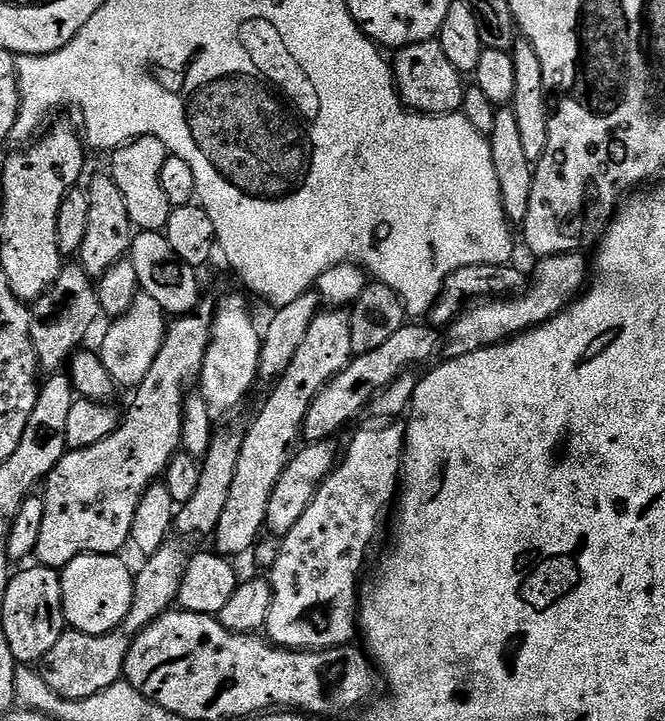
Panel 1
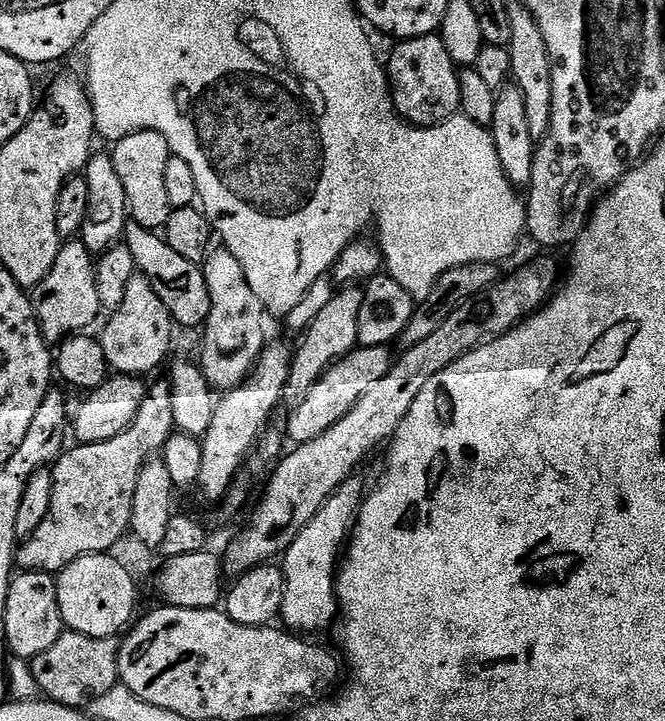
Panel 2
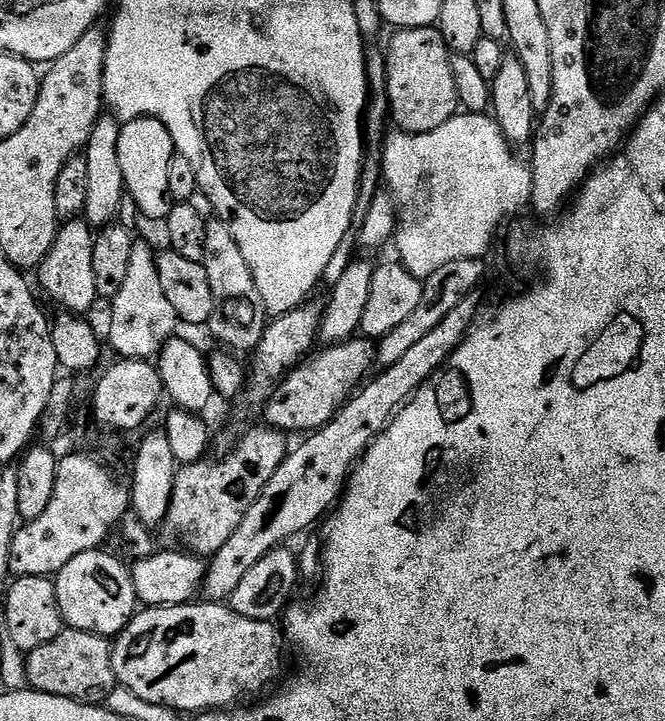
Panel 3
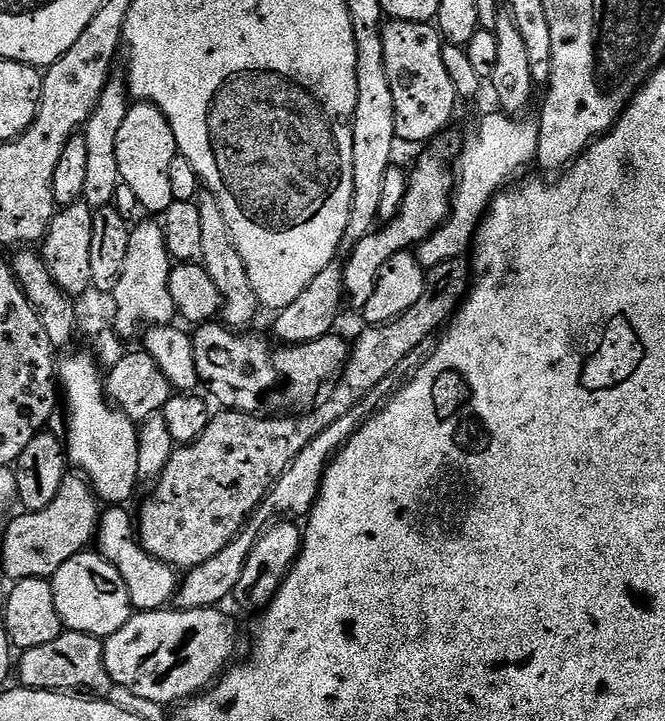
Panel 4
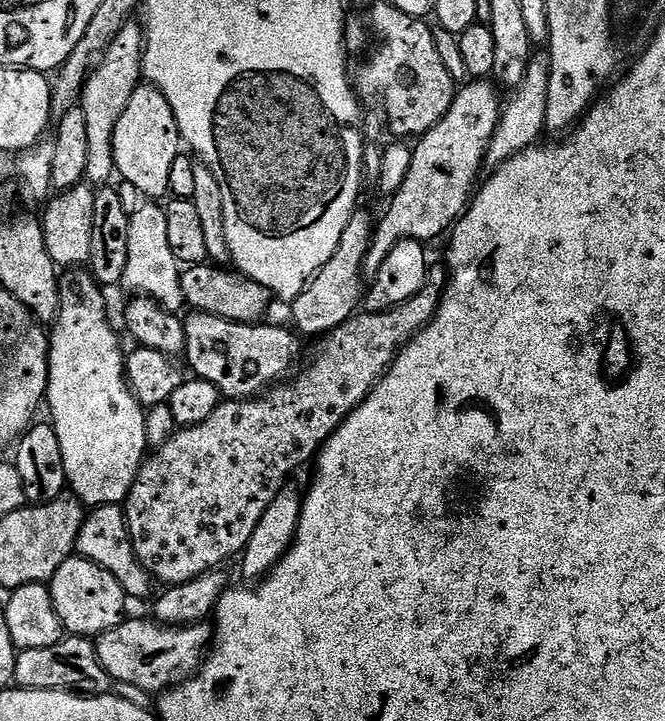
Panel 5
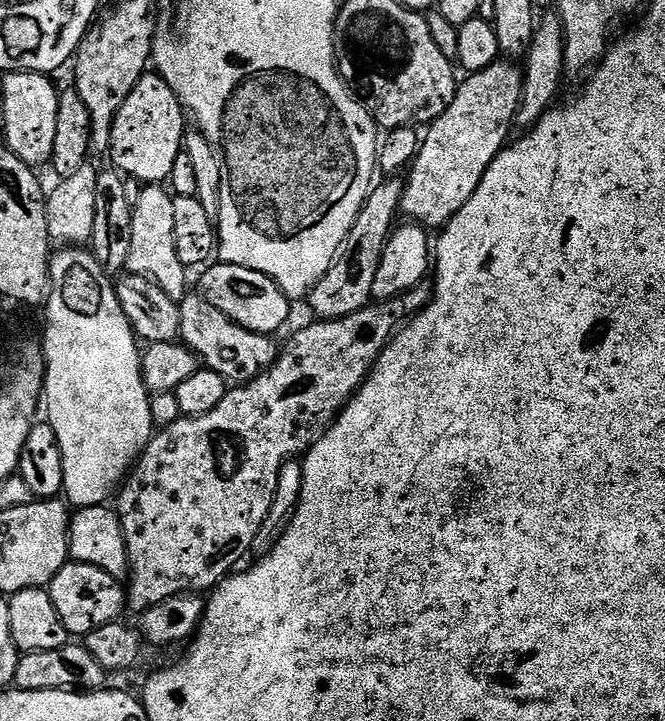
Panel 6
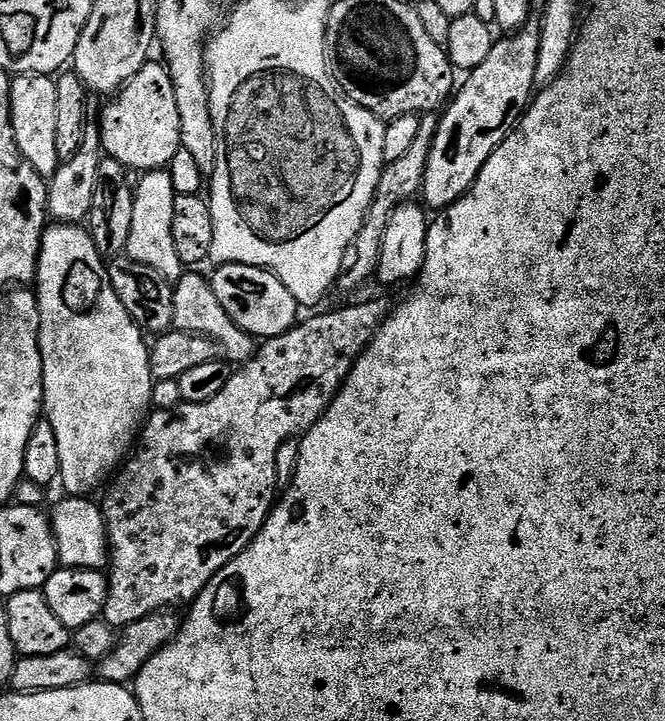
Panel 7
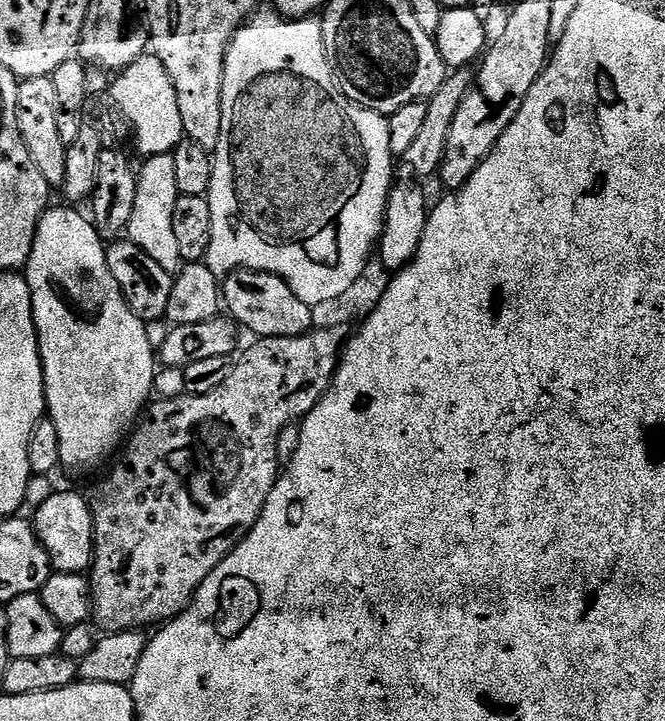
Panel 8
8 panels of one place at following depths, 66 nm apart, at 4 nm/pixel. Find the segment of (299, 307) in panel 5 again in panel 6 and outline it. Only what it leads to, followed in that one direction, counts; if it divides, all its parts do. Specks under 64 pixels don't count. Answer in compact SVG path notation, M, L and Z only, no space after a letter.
M384 178L381 181L381 184L377 188L375 185L364 199L362 210L358 210L354 222L344 236L342 246L338 246L338 254L334 254L334 262L330 262L330 270L326 270L324 277L314 285L306 297L306 304L312 307L316 320L346 318L358 310L367 308L373 299L374 274L378 274L382 250L396 222L394 220L400 209L405 185L405 181L400 178Z

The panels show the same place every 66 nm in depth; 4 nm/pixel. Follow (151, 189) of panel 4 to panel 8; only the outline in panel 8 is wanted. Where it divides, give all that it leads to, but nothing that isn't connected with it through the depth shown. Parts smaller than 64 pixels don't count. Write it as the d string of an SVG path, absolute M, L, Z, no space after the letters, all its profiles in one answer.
M151 54L142 55L130 62L130 66L121 68L113 80L116 81L112 84L112 100L117 110L128 119L141 157L166 156L175 152L185 139L182 114L178 111L174 82L170 82L170 74L166 74L166 66L162 66L160 59Z

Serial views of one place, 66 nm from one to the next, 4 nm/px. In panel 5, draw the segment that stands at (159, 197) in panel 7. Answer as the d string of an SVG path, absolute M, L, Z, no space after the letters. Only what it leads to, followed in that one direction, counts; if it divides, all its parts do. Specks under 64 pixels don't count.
M144 202L144 205L137 212L135 209L130 216L130 246L123 287L128 287L129 293L157 300L167 312L179 313L185 307L180 286L181 275L182 265L176 261L170 250L164 208L156 202Z

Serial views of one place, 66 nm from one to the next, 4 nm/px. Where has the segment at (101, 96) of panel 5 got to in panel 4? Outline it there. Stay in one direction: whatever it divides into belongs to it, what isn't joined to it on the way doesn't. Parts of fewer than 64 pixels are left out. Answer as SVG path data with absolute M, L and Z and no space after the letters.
M109 79L102 90L88 123L84 125L82 134L86 138L88 148L88 168L86 170L86 190L83 203L89 208L107 208L113 203L116 191L121 191L122 181L118 170L118 129L126 118L130 107L130 93L123 79Z

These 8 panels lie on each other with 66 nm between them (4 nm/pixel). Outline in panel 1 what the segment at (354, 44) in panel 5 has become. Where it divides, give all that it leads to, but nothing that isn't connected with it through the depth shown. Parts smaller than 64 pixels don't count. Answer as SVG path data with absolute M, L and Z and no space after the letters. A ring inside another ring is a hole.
M435 39L423 40L399 49L394 56L394 75L400 99L411 111L426 116L448 116L459 113L464 107L462 73L446 58L442 46ZM396 56L396 60L395 60Z

